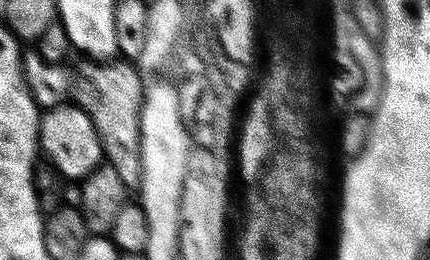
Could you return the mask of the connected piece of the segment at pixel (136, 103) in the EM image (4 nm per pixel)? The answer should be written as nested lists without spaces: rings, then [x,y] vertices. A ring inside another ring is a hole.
[[[122,58],[109,62],[86,62],[82,76],[94,93],[80,100],[81,107],[92,118],[102,142],[105,155],[114,159],[121,175],[127,181],[139,179],[139,144],[141,144],[141,110],[143,98],[143,77],[138,77],[133,63]]]

